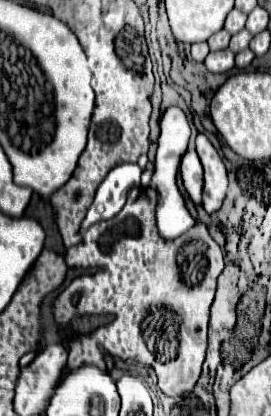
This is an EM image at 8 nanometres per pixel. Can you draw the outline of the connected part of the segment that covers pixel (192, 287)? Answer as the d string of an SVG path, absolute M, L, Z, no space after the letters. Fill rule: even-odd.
M135 187L129 191L129 199L125 207L109 221L99 221L91 225L83 243L69 249L65 261L71 269L91 267L91 273L77 275L69 287L55 299L53 313L59 325L69 325L75 315L111 315L113 321L107 325L107 337L79 337L69 341L69 369L79 365L97 365L105 369L103 353L109 353L119 359L133 359L147 367L153 367L159 379L159 389L177 397L183 393L191 393L199 375L201 365L205 361L207 349L207 321L209 307L215 295L215 281L221 275L225 263L219 245L209 235L203 223L193 225L187 233L177 239L163 239L155 227L155 207L157 207L157 191L151 187ZM181 249L181 277L177 255Z

